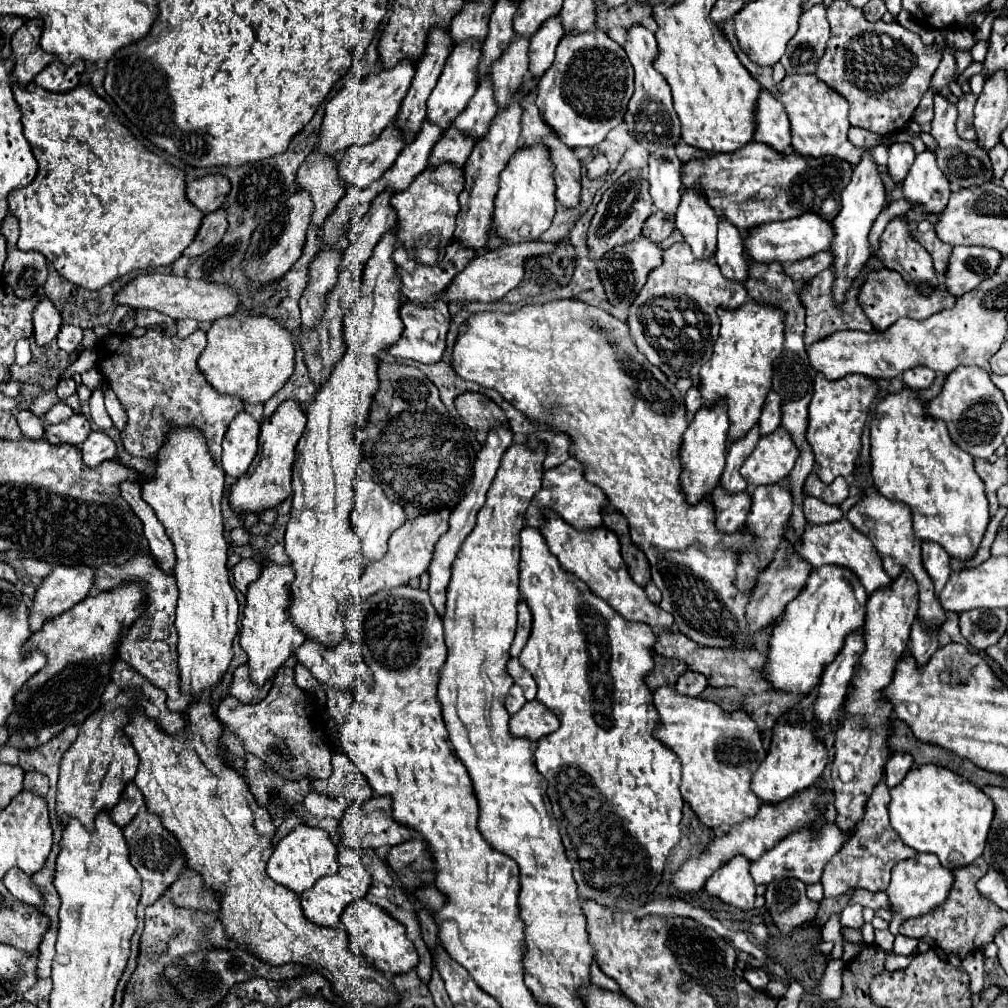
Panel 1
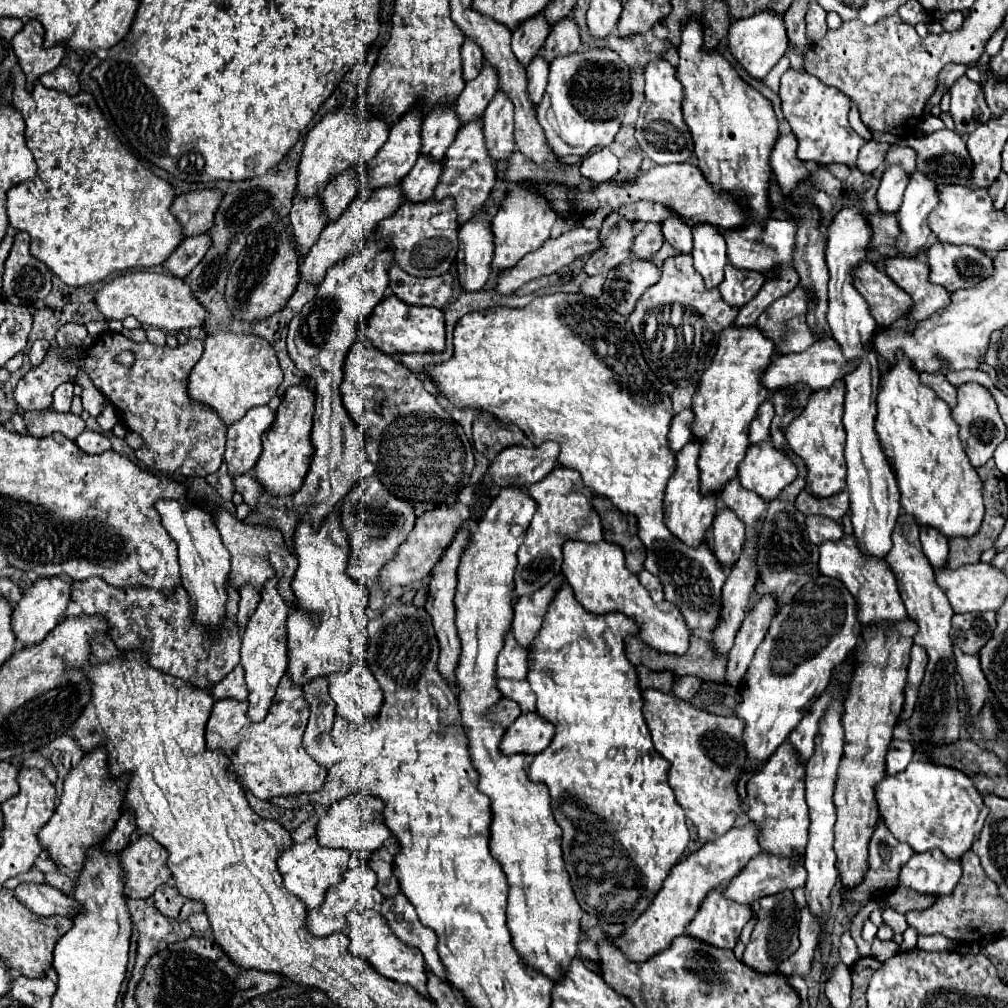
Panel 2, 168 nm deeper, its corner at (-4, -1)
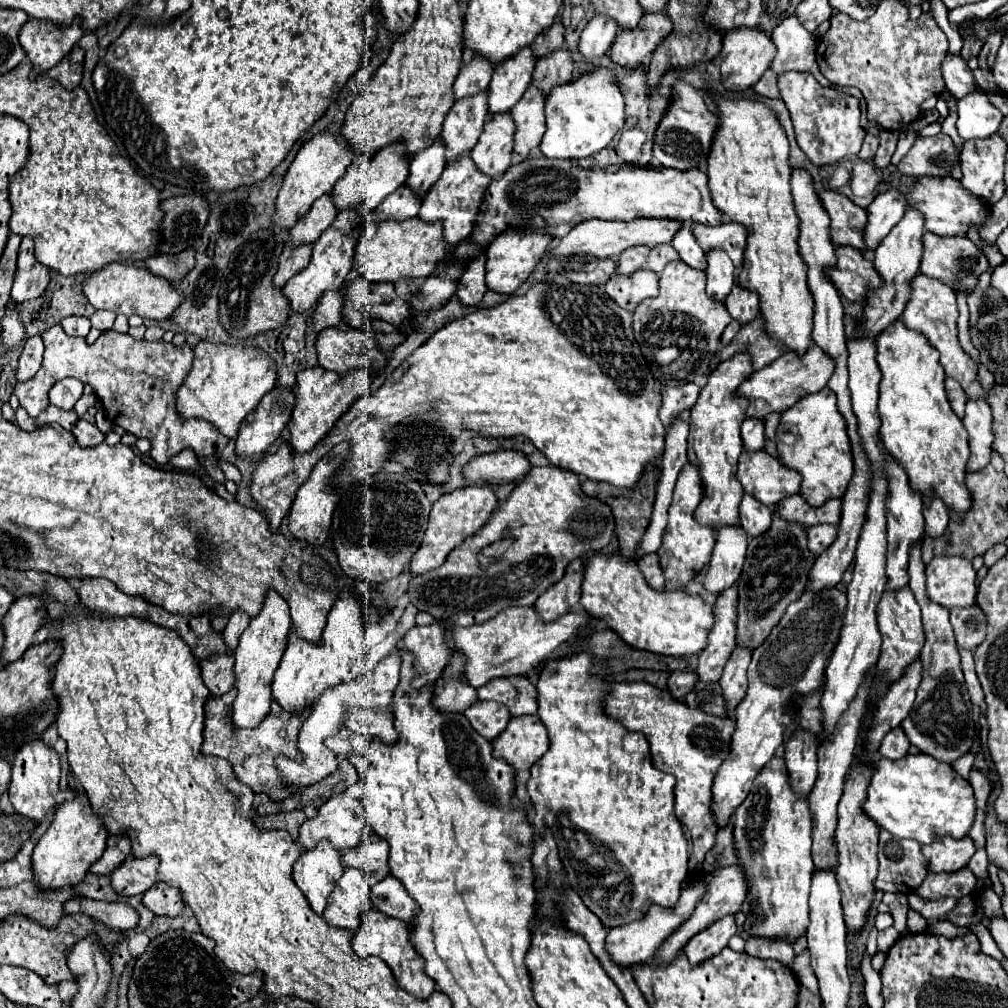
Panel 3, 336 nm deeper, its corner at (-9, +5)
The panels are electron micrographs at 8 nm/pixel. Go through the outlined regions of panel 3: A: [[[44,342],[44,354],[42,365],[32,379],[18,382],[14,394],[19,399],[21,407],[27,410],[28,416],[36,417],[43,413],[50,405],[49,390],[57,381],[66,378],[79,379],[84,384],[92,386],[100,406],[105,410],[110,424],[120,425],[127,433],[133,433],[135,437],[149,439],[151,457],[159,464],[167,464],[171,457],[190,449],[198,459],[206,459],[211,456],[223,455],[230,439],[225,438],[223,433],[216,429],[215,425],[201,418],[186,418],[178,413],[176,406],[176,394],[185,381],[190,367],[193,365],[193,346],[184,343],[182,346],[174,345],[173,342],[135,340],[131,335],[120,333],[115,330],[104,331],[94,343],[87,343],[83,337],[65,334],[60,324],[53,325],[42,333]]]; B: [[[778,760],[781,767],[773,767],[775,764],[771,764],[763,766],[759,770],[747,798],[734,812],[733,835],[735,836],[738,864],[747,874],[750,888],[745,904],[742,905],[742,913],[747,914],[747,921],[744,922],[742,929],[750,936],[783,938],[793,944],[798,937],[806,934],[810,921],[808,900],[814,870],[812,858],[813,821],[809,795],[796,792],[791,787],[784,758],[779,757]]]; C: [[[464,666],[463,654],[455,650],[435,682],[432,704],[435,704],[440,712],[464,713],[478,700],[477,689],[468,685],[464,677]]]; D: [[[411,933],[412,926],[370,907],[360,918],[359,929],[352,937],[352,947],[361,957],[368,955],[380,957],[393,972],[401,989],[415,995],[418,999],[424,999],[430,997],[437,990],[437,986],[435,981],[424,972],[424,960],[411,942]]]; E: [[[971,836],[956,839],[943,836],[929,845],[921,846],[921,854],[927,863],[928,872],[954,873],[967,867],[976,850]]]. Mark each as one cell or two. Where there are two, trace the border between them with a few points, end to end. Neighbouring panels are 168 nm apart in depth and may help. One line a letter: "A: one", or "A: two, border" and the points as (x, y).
A: one
B: one
C: one
D: one
E: one

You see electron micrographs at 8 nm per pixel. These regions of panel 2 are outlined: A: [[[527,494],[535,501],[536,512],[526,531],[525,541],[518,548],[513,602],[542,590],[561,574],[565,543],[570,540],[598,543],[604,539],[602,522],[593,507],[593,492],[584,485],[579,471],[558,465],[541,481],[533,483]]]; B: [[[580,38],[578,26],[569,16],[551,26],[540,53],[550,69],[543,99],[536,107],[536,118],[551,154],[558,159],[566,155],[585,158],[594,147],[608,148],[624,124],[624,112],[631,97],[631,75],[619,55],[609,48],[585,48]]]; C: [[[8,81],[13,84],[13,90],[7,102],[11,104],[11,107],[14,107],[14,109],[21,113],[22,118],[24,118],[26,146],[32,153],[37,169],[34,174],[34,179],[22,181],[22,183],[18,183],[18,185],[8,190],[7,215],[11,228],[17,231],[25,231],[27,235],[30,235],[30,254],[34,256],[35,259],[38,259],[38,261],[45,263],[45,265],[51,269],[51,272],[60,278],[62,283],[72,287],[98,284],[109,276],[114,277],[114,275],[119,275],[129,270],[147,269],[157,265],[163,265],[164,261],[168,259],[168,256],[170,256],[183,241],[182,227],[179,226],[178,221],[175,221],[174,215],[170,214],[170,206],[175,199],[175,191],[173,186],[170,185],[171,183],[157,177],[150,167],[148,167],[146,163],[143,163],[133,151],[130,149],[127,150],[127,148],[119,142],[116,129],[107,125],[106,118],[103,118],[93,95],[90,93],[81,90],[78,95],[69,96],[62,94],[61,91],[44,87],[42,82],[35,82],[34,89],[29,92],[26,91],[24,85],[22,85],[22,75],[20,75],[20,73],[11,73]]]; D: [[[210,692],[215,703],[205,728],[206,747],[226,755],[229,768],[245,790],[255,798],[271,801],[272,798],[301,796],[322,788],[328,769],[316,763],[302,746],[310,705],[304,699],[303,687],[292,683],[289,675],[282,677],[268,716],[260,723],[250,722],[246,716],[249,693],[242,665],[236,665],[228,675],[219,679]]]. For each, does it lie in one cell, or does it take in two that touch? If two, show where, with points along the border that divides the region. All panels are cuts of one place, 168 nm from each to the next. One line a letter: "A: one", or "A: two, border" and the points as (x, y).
A: one
B: two, border (583, 47), (570, 54), (557, 56), (549, 64)
C: one
D: two, border (215, 700), (226, 697), (246, 700)

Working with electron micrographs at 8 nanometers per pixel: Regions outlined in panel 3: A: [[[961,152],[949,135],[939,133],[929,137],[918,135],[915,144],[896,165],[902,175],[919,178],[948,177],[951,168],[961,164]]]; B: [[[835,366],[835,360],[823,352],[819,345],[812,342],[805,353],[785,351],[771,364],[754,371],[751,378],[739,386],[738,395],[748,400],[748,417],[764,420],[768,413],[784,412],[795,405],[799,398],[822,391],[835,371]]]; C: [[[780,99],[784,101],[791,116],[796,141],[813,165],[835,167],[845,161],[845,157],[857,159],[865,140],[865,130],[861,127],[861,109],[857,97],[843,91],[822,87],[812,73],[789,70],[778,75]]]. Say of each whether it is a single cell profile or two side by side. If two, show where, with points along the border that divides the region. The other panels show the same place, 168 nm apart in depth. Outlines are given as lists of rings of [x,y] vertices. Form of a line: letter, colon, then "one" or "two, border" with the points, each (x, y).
A: one
B: one
C: one

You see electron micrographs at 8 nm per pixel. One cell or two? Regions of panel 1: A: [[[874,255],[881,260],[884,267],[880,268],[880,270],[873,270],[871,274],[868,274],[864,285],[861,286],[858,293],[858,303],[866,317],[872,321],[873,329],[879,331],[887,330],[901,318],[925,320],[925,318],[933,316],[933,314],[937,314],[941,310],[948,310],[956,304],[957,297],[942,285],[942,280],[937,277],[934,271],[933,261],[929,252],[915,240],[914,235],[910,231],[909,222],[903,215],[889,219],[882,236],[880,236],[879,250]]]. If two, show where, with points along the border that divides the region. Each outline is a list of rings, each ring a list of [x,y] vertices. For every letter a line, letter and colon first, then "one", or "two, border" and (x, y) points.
A: two, border (884, 267), (895, 269), (907, 281), (927, 282), (932, 285), (941, 284)

